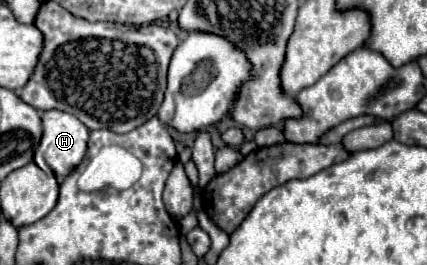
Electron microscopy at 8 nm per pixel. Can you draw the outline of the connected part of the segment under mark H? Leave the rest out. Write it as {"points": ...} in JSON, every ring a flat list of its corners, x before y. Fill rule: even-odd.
{"points":[[50,109,42,113,44,135,40,151,56,177,66,177,86,155,90,129,72,113]]}

